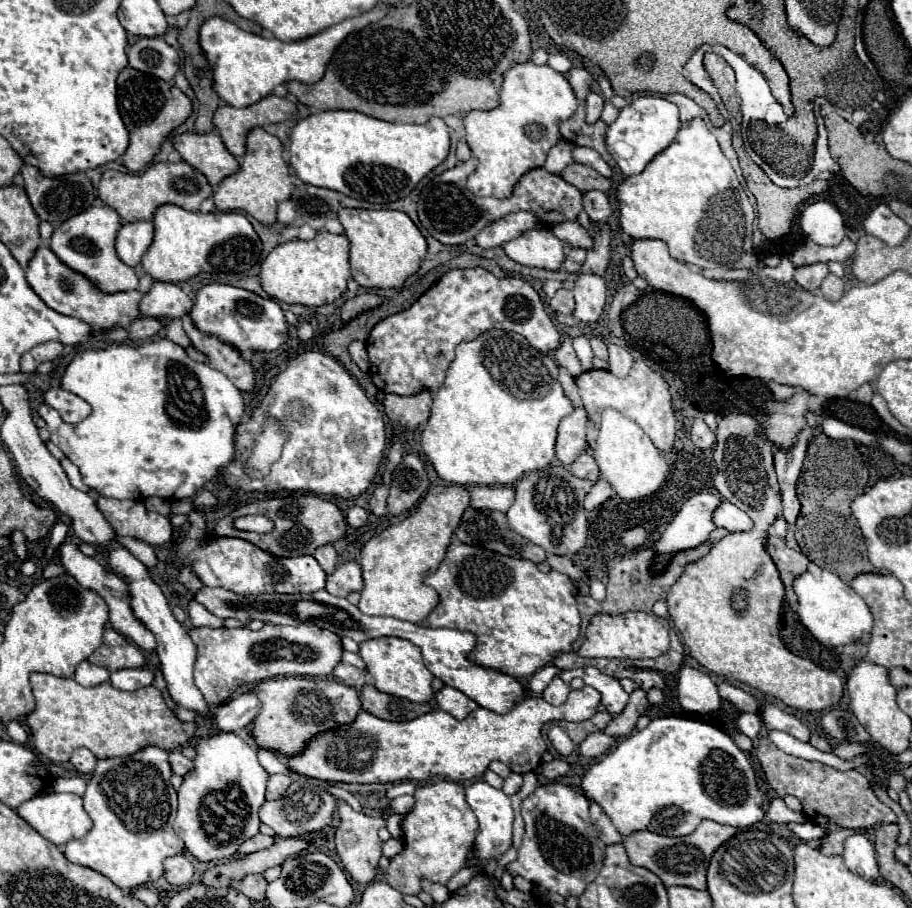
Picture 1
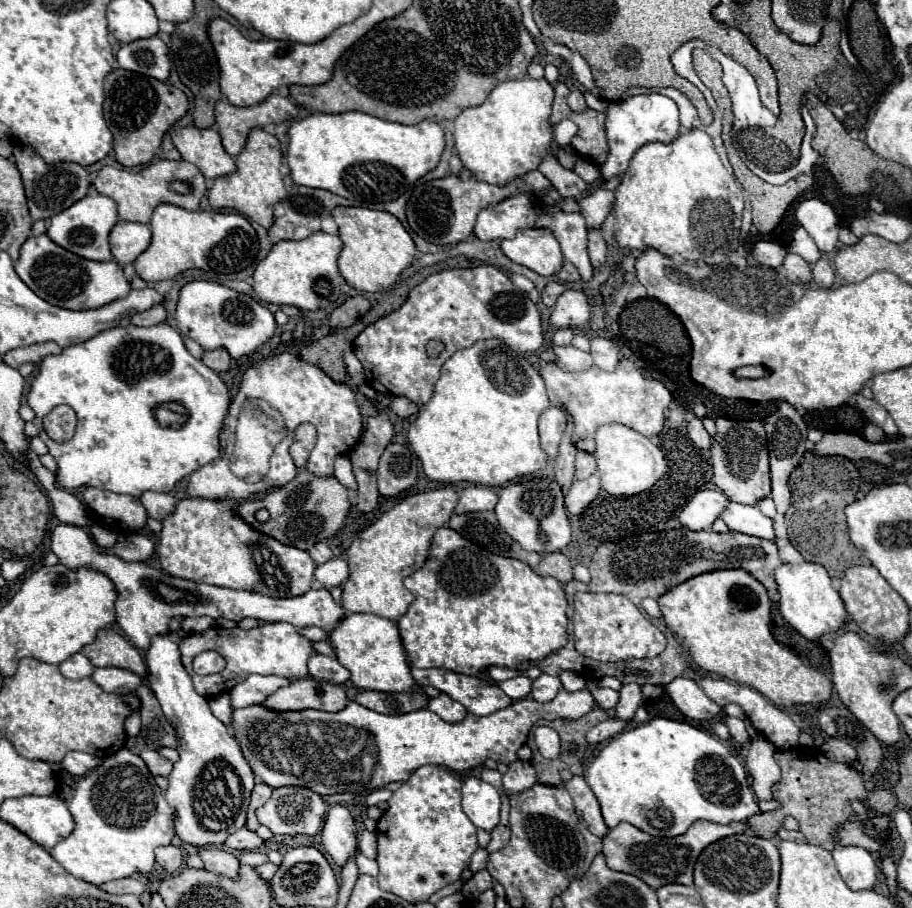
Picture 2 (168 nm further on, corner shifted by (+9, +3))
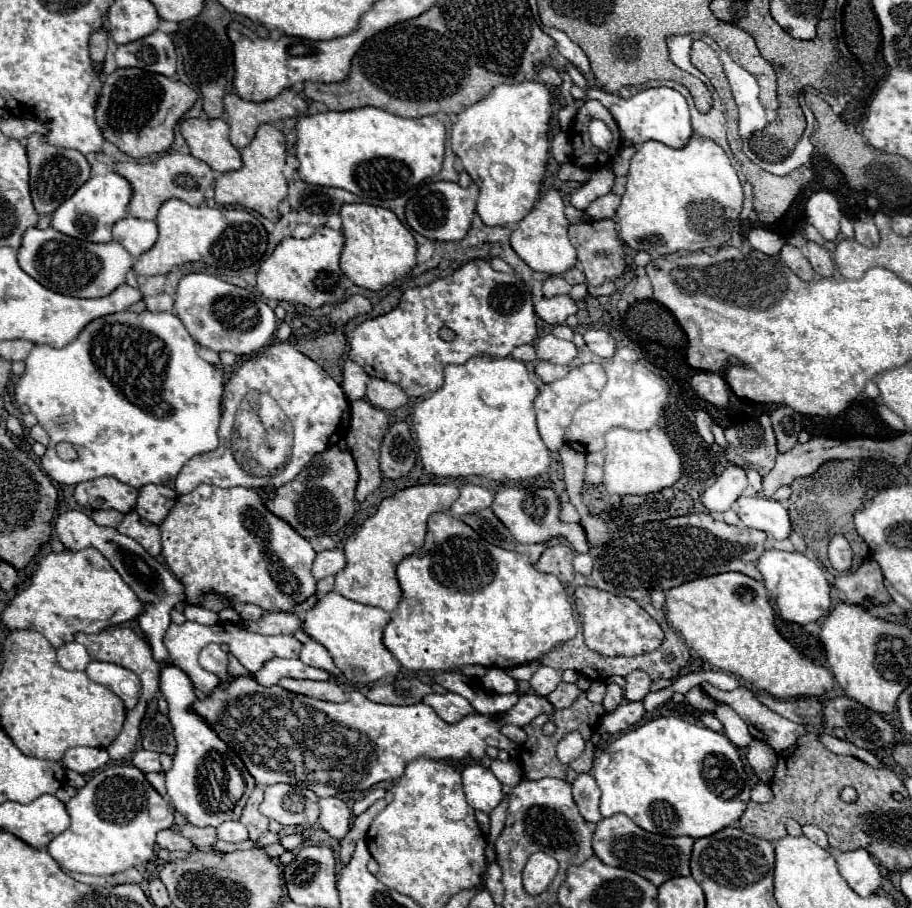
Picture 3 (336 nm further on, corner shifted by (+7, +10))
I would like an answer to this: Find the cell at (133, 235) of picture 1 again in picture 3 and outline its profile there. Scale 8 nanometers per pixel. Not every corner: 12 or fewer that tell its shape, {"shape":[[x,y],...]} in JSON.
{"shape":[[128,216],[112,236],[132,256],[158,238],[156,222]]}

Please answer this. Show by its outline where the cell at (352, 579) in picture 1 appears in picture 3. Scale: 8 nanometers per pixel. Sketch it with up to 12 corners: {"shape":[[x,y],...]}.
{"shape":[[342,548],[316,554],[312,576],[316,580],[338,574],[346,566]]}

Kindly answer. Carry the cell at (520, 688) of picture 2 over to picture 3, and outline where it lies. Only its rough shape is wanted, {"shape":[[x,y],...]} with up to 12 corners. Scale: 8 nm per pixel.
{"shape":[[498,668],[480,680],[494,694],[512,694],[516,680]]}

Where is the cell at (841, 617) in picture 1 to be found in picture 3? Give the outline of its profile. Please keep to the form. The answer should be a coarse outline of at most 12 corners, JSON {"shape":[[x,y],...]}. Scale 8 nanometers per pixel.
{"shape":[[766,550],[758,562],[780,616],[826,616],[830,584],[816,560]]}

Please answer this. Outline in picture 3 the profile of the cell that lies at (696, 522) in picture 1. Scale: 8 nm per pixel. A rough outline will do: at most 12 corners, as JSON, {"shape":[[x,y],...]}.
{"shape":[[730,464],[704,492],[708,512],[734,506],[748,486],[746,470]]}

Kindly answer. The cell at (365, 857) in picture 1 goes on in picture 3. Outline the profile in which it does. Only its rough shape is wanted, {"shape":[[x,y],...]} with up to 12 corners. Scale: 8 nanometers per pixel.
{"shape":[[340,798],[320,800],[320,826],[336,840],[350,830]]}

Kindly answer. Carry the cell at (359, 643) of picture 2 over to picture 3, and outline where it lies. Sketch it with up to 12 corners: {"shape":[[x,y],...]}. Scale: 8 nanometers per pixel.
{"shape":[[328,592],[302,630],[350,682],[400,670],[386,610]]}

